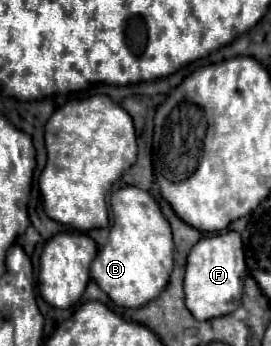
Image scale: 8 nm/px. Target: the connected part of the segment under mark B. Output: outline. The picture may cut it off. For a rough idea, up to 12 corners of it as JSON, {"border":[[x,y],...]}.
{"border":[[119,188],[90,277],[117,306],[157,298],[173,270],[153,196]]}

